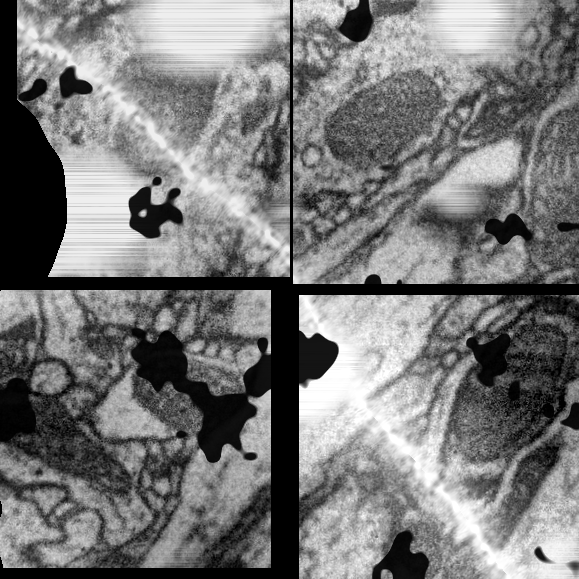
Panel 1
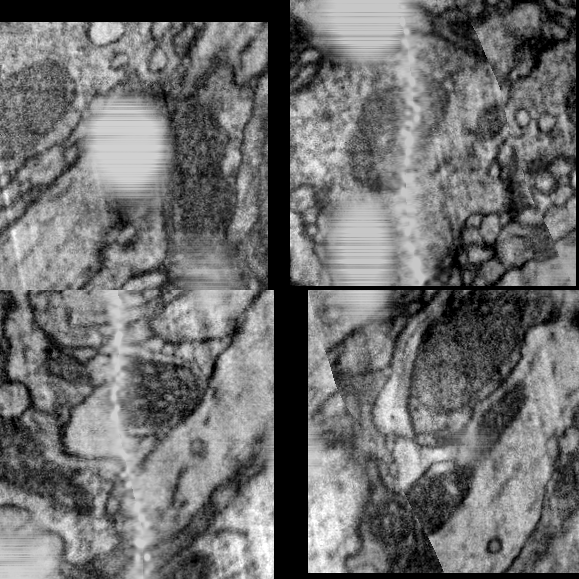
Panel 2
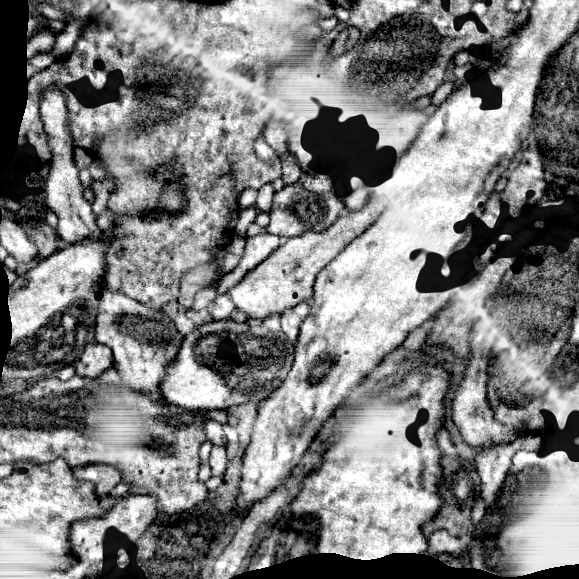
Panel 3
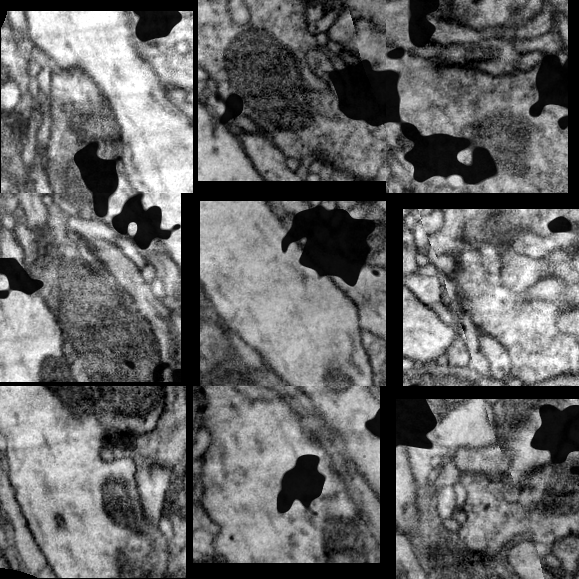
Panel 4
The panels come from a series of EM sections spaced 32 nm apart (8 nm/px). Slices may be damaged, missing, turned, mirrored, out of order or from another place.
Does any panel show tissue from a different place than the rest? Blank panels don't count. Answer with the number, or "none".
none

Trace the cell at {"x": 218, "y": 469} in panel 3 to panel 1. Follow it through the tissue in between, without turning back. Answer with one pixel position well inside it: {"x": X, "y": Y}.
{"x": 162, "y": 488}

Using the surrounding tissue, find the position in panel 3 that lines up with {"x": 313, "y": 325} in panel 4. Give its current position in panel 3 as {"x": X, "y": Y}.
{"x": 356, "y": 299}

